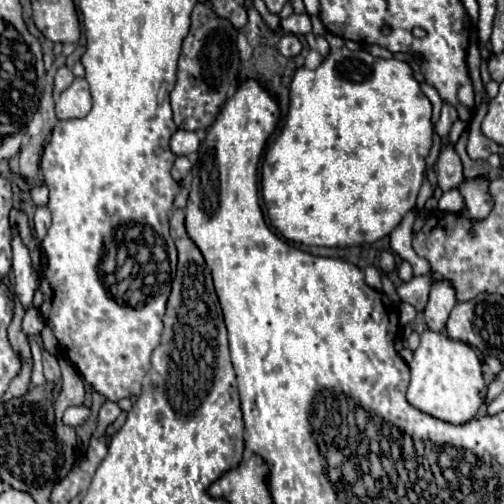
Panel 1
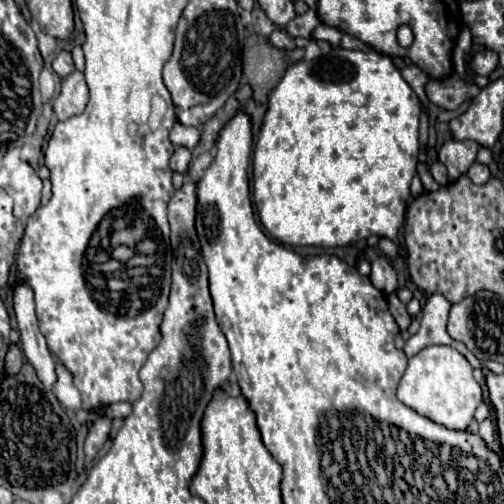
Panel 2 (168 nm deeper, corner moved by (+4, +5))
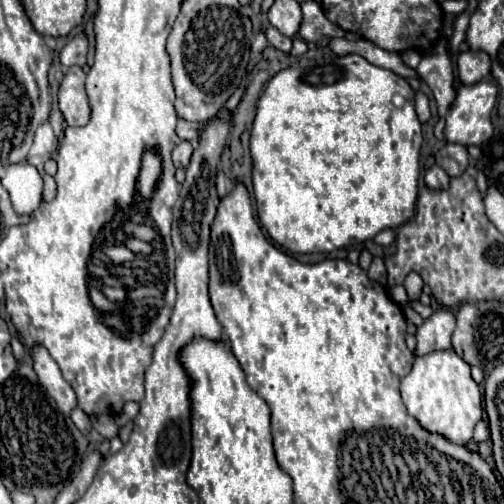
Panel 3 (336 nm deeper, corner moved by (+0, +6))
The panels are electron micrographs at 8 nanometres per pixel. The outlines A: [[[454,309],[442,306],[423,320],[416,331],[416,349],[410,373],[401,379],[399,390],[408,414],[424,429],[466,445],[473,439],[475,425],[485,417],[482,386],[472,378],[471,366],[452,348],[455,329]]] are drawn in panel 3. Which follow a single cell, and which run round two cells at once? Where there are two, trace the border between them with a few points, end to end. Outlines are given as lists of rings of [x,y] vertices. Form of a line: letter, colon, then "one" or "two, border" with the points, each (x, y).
A: two, border (451, 348), (432, 350), (415, 357)

